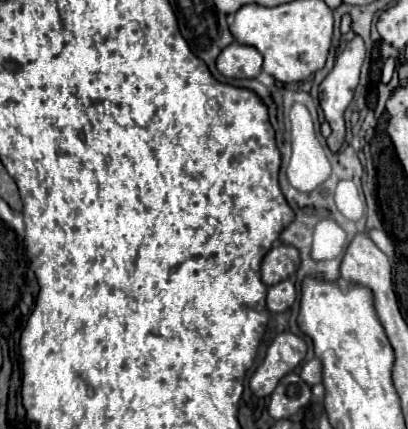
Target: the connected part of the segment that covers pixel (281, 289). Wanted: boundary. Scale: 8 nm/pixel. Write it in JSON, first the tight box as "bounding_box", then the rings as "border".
{"bounding_box":[267,279,297,313],"border":[[[285,279],[277,285],[271,285],[269,291],[267,291],[267,309],[273,311],[273,313],[281,313],[281,311],[285,311],[287,307],[293,305],[295,295],[297,295],[295,285],[289,279]]]}

